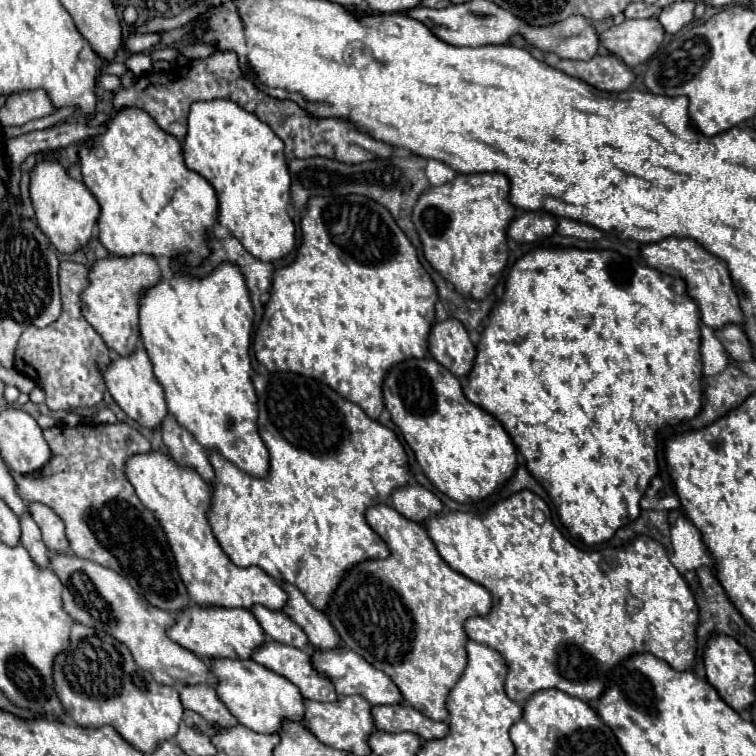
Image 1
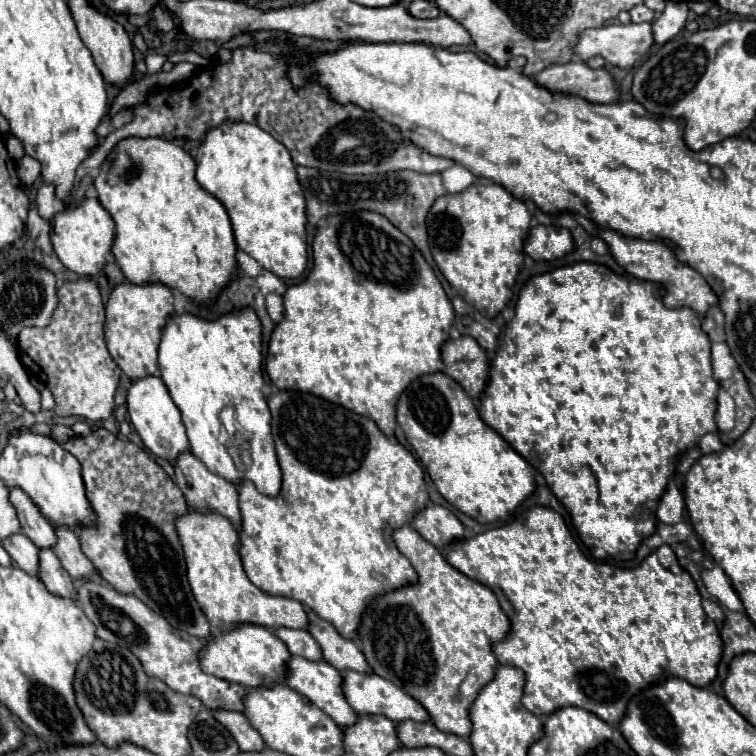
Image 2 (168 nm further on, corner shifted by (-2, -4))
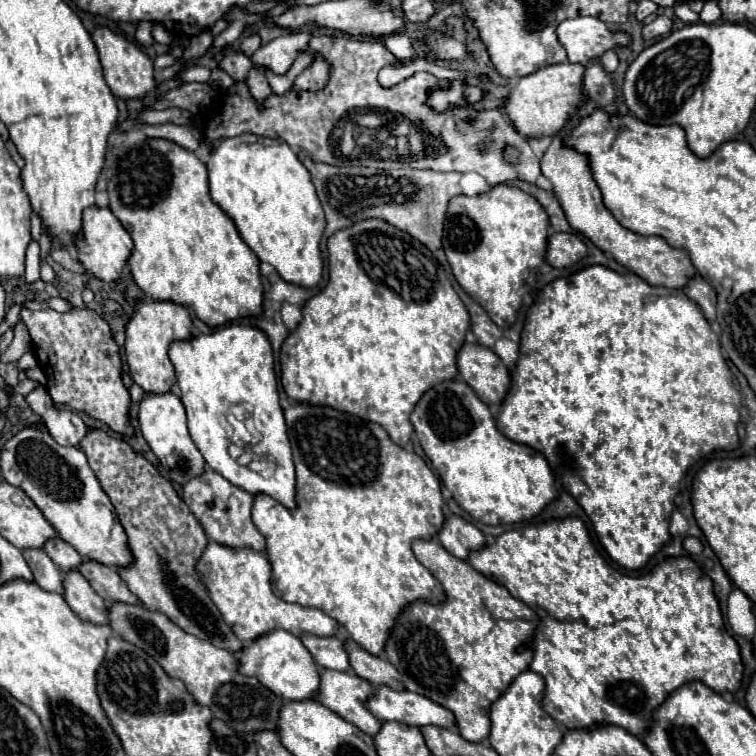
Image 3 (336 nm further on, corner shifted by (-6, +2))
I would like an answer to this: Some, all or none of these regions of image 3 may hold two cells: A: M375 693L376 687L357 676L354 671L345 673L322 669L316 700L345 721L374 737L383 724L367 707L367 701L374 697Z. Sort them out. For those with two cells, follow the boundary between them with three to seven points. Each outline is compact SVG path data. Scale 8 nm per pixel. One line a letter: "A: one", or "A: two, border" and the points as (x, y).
A: one

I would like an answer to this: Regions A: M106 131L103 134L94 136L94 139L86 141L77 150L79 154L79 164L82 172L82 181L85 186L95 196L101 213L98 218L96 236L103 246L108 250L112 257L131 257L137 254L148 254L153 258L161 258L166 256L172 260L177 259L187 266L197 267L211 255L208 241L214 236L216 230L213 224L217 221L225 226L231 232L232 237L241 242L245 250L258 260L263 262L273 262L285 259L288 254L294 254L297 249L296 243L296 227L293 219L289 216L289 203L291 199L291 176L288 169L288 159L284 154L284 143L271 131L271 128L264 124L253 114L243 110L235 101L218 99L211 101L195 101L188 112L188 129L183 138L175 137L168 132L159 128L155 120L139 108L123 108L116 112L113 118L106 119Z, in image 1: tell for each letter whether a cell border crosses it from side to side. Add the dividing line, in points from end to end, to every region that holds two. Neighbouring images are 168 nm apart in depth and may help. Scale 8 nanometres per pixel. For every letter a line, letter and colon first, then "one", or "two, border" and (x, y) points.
A: two, border (181, 138), (184, 163), (190, 169), (196, 171), (214, 189), (218, 201), (218, 220)

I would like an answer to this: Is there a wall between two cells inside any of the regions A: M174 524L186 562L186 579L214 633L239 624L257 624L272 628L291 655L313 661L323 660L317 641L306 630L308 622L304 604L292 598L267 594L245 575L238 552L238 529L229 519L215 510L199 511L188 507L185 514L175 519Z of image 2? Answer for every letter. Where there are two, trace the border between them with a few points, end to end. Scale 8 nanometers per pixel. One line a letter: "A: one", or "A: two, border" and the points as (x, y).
A: two, border (273, 629), (277, 626), (305, 629)

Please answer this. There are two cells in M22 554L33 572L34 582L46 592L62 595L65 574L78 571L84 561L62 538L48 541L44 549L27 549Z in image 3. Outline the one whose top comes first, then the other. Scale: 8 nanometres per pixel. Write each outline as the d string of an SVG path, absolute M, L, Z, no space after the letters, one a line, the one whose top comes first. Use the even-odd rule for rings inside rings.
M62 538L48 541L44 546L44 551L64 574L78 571L84 561L77 550L74 550L73 546L67 544Z
M27 549L23 550L22 554L33 572L34 582L42 590L64 595L65 574L49 558L44 549Z

